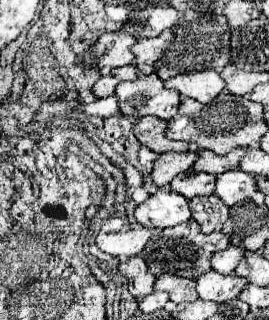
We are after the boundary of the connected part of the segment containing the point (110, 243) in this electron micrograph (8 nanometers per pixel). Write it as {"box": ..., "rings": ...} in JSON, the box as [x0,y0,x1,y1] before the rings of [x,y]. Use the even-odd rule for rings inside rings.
{"box":[97,226,153,260],"rings":[[[135,226],[127,232],[115,232],[115,234],[101,232],[97,236],[97,246],[99,246],[99,250],[103,250],[119,260],[125,260],[125,258],[137,256],[149,242],[151,234],[153,234],[153,230],[149,230],[145,226]]]}

